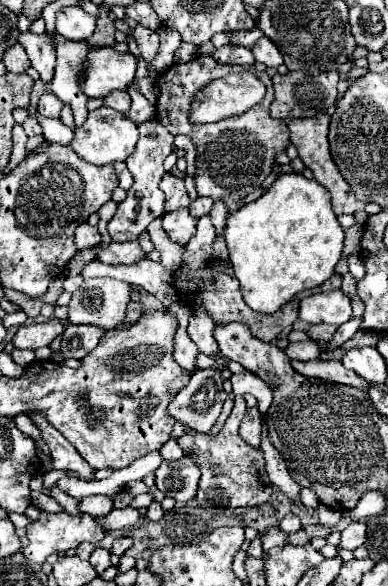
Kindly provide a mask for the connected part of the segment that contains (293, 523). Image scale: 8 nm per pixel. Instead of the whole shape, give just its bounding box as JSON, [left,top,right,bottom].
[280,514,302,534]

